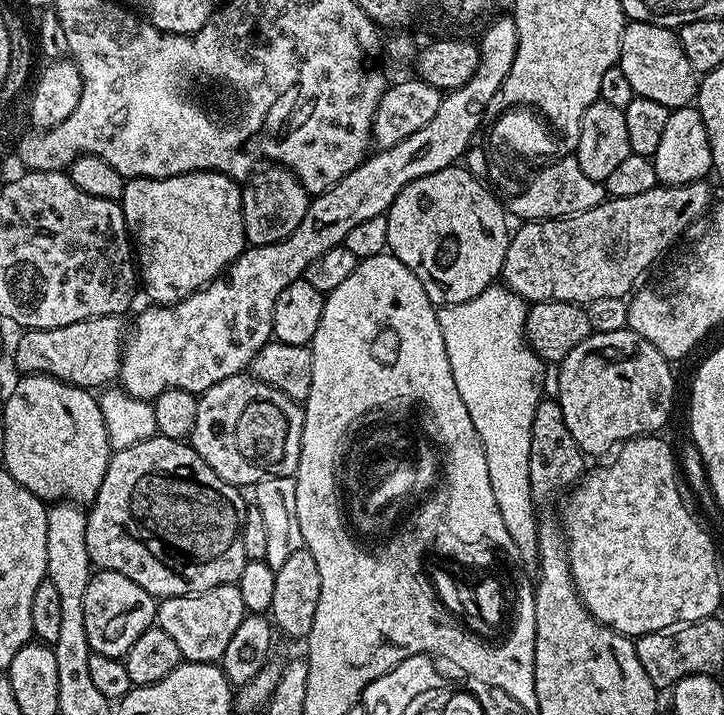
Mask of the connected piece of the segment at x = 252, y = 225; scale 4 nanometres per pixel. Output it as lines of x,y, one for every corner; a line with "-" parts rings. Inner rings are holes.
268,162
257,167
252,175
243,181
240,197
244,238
249,245
255,246
285,240
291,232
298,230
298,222
306,218
310,194
289,168

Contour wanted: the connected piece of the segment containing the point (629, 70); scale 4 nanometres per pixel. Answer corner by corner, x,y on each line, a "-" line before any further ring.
637,20
625,23
618,66
636,94
650,98
650,102
662,102
671,110
687,108
695,101
698,73
690,66
690,58
686,58
686,50
682,50
682,42
673,29

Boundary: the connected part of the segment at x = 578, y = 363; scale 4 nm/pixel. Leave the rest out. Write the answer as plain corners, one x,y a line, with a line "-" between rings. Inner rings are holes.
627,326
612,328
609,332
596,330
582,342
578,342
578,346
574,346
574,350
570,350
570,354
566,354
566,358
560,361
558,365
560,377
556,380
556,388
560,391
558,399
562,406
562,418
566,418
566,427
570,430
570,434
574,434
574,442
578,442
581,452
589,457
600,456
603,452
610,451
609,453
611,453
617,446
623,445
625,440
632,440
635,436
651,436
659,433
661,431
660,427
672,416
672,399
676,396
676,380
672,377
672,368
673,365
670,361
652,346
646,338
632,332

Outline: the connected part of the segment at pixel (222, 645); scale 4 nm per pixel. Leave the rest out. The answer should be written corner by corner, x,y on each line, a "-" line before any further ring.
236,584
214,586
205,592
191,592
189,596
166,597
156,606
155,623
178,645
185,661
203,664
219,662
238,622
245,616
242,594

